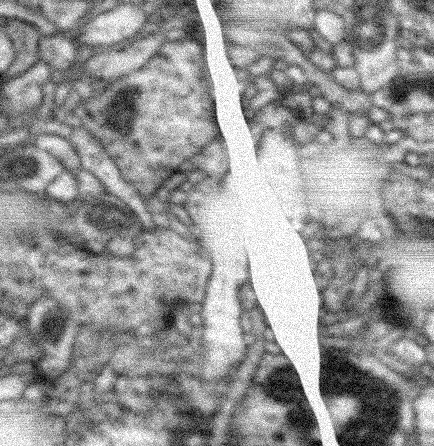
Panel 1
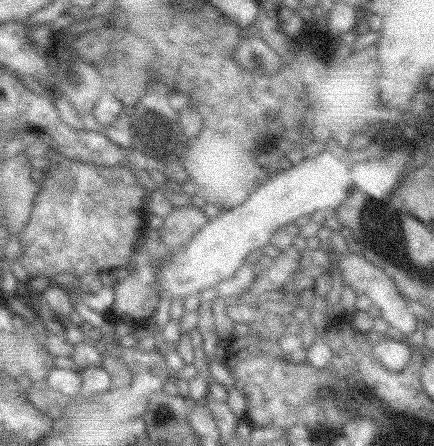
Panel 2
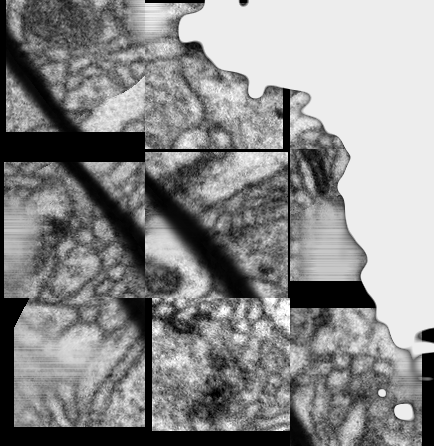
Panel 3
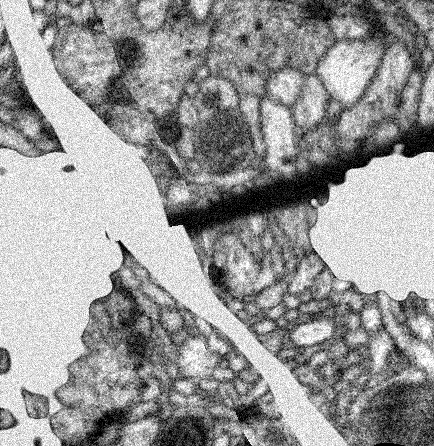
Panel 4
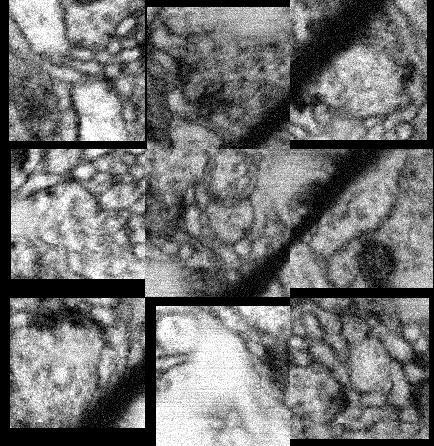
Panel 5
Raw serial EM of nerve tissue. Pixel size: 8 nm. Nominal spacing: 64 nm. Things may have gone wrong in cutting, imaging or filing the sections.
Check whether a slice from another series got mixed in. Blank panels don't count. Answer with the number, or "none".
none

